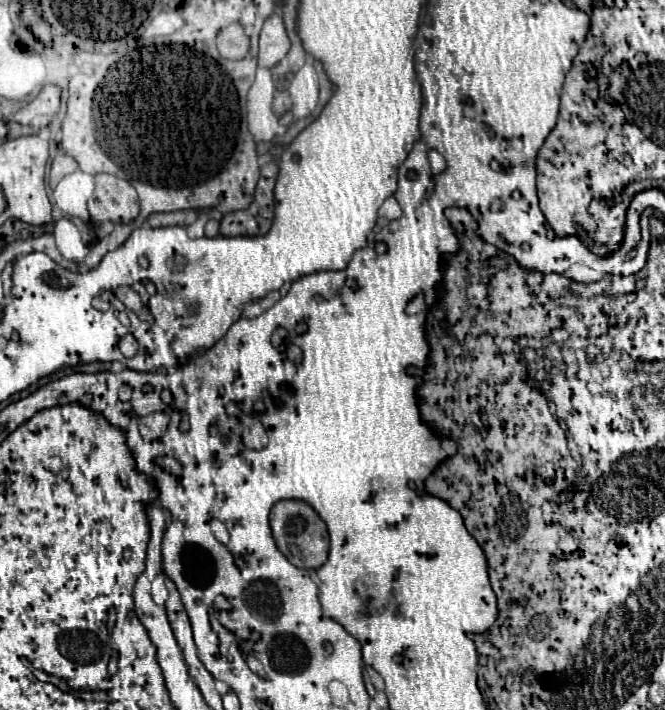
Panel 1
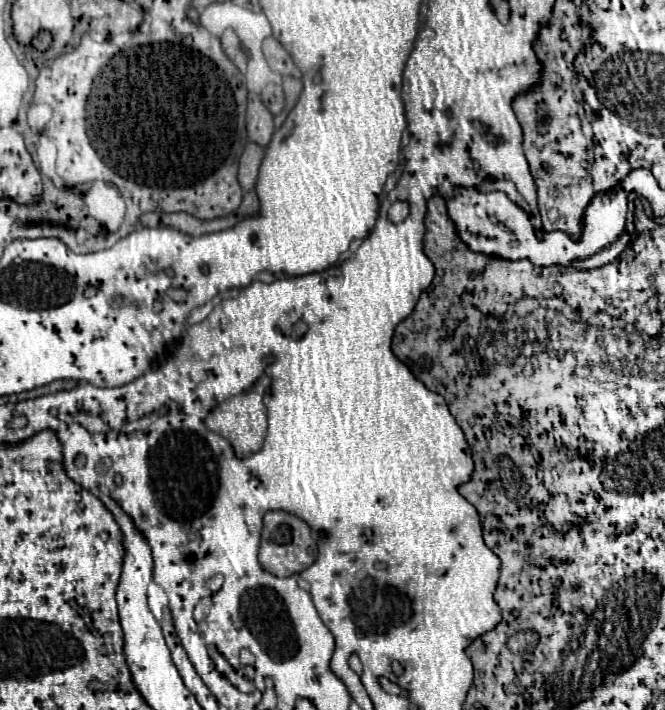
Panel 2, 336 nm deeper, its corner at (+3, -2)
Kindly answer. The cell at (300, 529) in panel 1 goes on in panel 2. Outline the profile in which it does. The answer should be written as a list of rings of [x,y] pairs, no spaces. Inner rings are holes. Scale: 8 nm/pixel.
[[[268,512],[264,516],[264,528],[262,528],[262,540],[260,540],[260,554],[258,560],[262,568],[274,576],[294,576],[306,570],[316,560],[318,548],[316,540],[312,538],[310,526],[288,512]]]

